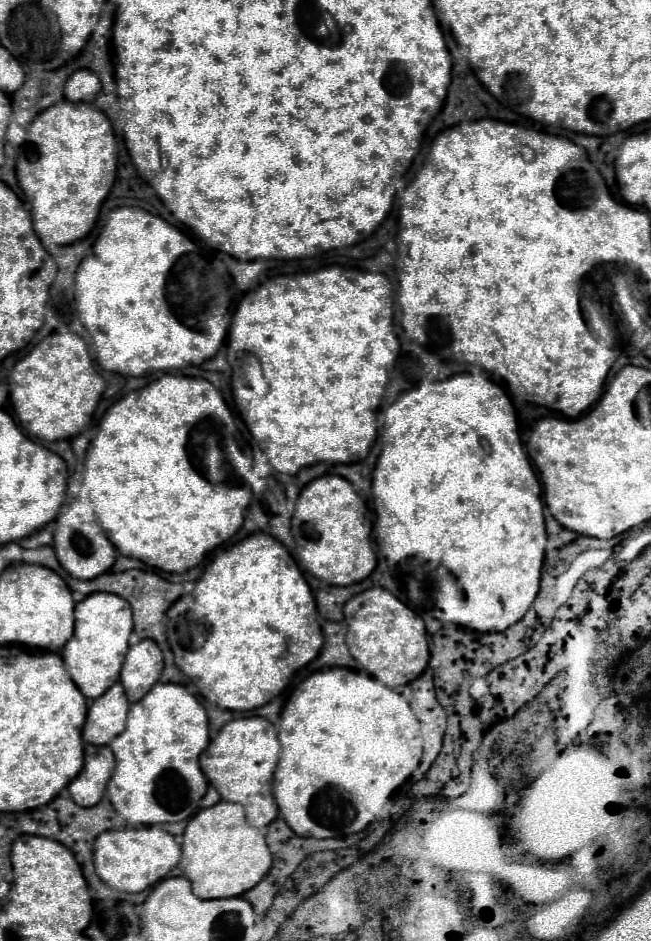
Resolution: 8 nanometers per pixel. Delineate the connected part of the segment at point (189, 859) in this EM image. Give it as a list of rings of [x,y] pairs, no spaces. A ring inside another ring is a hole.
[[[218,801],[198,811],[186,825],[182,835],[184,877],[192,883],[192,891],[202,899],[232,897],[252,889],[270,869],[272,855],[258,827],[248,825],[244,807],[234,801]]]

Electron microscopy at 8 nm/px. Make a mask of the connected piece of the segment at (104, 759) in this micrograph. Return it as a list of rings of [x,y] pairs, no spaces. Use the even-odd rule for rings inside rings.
[[[90,745],[84,747],[84,767],[78,777],[68,785],[70,797],[82,805],[96,805],[106,789],[106,783],[114,771],[114,753],[108,745]]]

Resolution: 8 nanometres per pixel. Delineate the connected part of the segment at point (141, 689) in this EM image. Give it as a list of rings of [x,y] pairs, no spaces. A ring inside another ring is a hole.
[[[142,639],[126,651],[120,683],[124,685],[126,695],[132,703],[140,701],[146,691],[160,679],[162,667],[162,651],[154,639]]]

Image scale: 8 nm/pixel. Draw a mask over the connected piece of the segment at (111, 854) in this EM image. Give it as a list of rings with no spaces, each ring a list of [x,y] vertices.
[[[124,827],[124,829],[108,829],[100,833],[94,843],[94,865],[96,875],[108,883],[112,889],[136,893],[154,885],[158,879],[170,873],[180,861],[180,845],[174,835],[158,829],[158,827]]]

